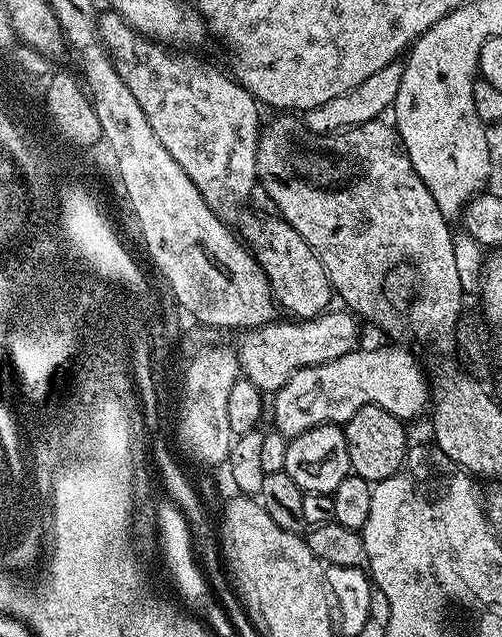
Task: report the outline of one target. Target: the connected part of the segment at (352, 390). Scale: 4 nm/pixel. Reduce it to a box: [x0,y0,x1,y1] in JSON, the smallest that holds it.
[273,345,431,439]

